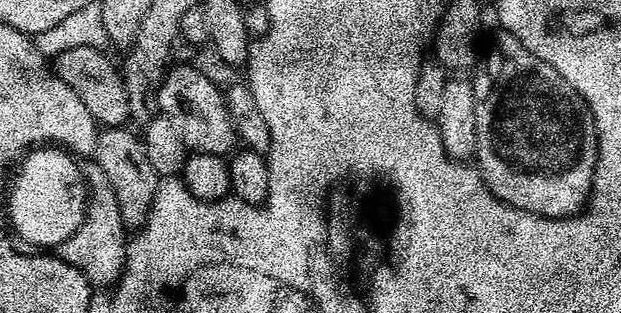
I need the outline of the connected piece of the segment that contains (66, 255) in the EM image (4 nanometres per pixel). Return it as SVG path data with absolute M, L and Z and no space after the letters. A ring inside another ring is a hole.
M96 161L87 162L82 166L82 176L88 187L86 212L80 228L76 228L76 232L69 234L56 248L56 256L85 274L91 287L110 288L122 277L122 271L126 268L128 228L120 214L116 192L112 192L112 184L108 184L108 176L104 176L104 168L100 168Z

